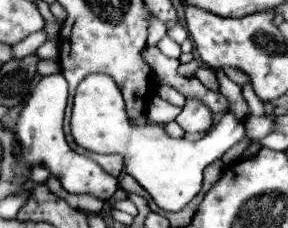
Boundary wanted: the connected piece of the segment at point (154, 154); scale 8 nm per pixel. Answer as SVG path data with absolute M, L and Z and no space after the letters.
M88 75L76 89L70 129L76 145L84 149L104 155L120 153L124 157L126 171L164 211L180 211L190 203L202 187L204 167L220 159L246 135L244 125L238 123L232 113L224 113L218 125L198 141L174 139L160 125L132 125L126 117L124 99L116 83L112 83L112 79L96 79L96 75Z

